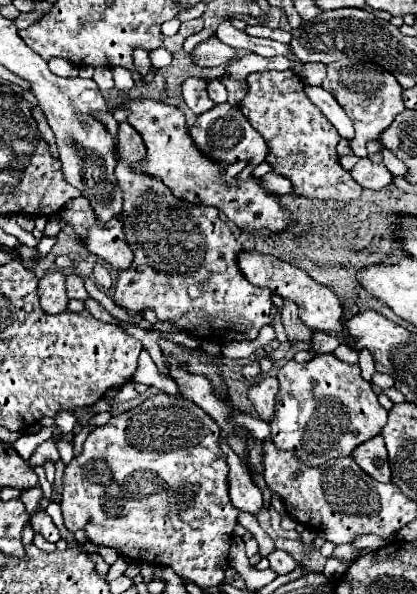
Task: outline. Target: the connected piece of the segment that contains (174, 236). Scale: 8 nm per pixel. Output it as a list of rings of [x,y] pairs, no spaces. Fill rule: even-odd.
[[[114,111],[114,117],[120,121],[120,133],[116,143],[118,149],[116,179],[124,193],[122,221],[124,221],[126,241],[134,251],[132,267],[120,271],[118,275],[114,303],[130,311],[142,311],[144,307],[150,307],[156,311],[158,321],[172,323],[198,339],[216,341],[216,343],[254,341],[258,337],[258,331],[264,325],[272,325],[278,313],[278,309],[270,301],[272,291],[256,287],[242,277],[242,271],[238,269],[236,263],[236,253],[242,251],[242,245],[236,241],[228,225],[218,217],[218,209],[204,205],[186,205],[186,201],[174,199],[170,189],[162,185],[162,181],[154,177],[146,177],[144,173],[134,173],[130,169],[130,165],[146,157],[146,147],[142,145],[140,135],[126,123],[128,117],[126,111]]]

